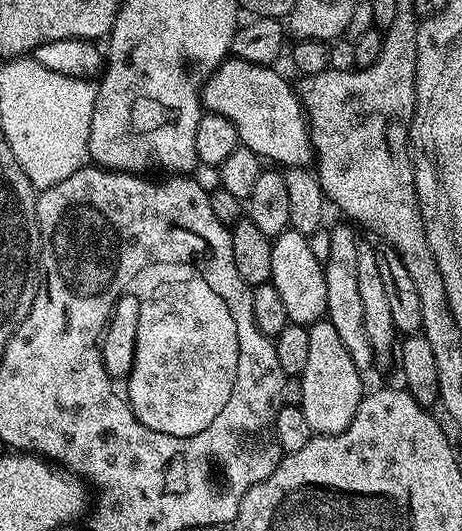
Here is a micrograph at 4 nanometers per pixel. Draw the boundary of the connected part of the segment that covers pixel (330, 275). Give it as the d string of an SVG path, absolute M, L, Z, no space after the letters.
M344 225L332 227L331 248L323 264L327 280L325 318L335 328L335 333L343 339L343 344L347 347L347 353L351 355L355 368L368 372L372 366L375 366L375 359L373 350L369 347L367 328L363 322L363 299L359 297L359 248L357 247L359 235L352 225Z

